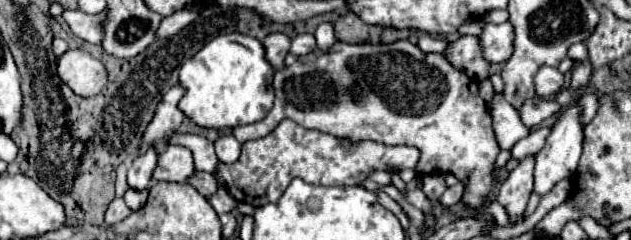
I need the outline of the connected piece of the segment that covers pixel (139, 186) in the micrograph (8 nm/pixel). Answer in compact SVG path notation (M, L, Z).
M149 148L143 156L135 158L129 172L127 172L127 184L133 190L145 190L151 186L151 176L157 164L157 152Z

